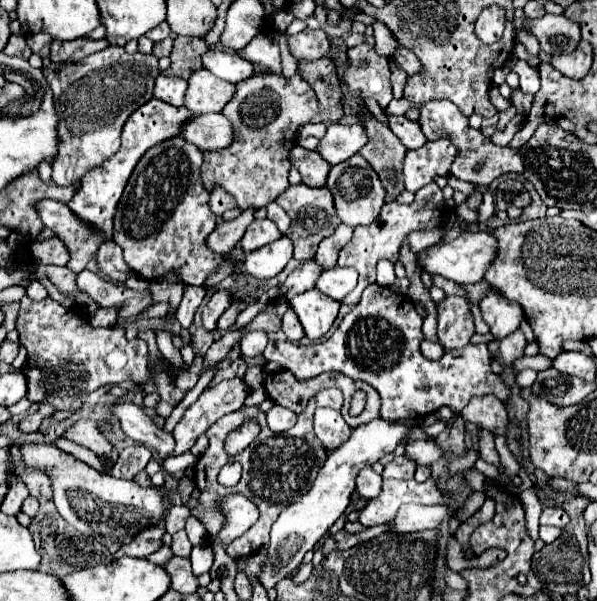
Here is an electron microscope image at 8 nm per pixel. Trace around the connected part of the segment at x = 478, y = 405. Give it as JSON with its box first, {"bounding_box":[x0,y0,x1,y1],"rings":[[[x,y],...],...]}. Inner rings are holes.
{"bounding_box":[461,395,509,435],"rings":[[[495,395],[473,397],[469,405],[463,407],[461,417],[493,435],[505,435],[509,425],[509,411]]]}

